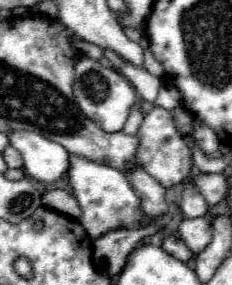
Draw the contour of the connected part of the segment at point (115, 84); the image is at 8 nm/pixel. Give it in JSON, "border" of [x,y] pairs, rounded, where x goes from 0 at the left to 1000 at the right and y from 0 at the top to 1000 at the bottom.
{"border":[[[349,200],[323,228],[315,333],[323,333],[341,382],[366,396],[366,411],[409,425],[461,467],[496,467],[496,460],[530,453],[530,439],[556,411],[556,382],[582,361],[582,312],[530,263],[513,263],[487,242],[461,242],[461,235],[427,228],[409,207],[375,207],[375,200]]]}

